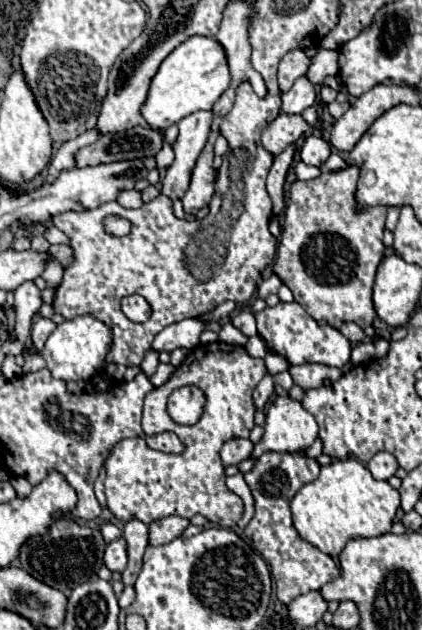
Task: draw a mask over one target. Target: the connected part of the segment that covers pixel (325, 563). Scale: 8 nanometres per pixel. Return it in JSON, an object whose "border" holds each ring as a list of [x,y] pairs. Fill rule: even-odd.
{"border":[[[267,451],[257,459],[253,471],[245,473],[245,481],[255,497],[255,517],[245,527],[245,535],[253,541],[255,549],[271,565],[271,575],[277,587],[277,599],[285,605],[303,593],[319,591],[325,583],[339,577],[339,567],[335,565],[335,561],[329,555],[321,553],[311,543],[307,543],[305,539],[301,539],[291,523],[289,501],[299,491],[299,487],[311,483],[319,475],[319,467],[321,465],[317,463],[317,459],[307,457],[303,451],[297,453]]]}

